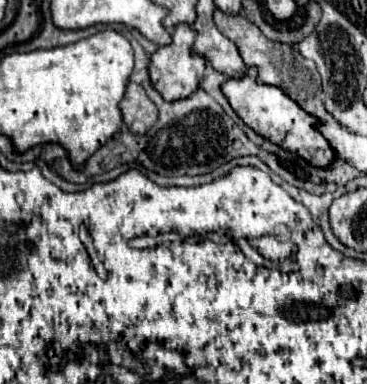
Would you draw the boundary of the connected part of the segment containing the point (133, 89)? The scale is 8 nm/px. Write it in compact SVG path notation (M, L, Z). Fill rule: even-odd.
M129 82L125 96L119 104L123 122L133 134L145 134L157 120L157 108L155 104L147 98L145 90L139 84ZM149 120L149 122L147 122Z

